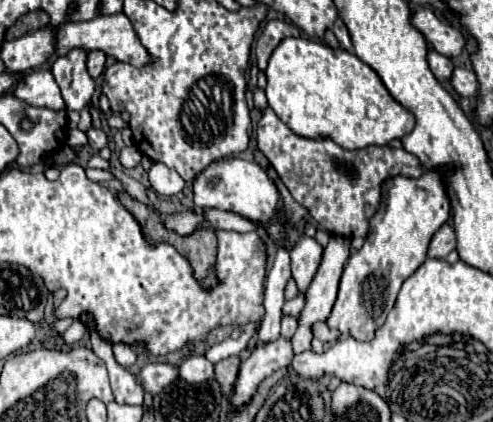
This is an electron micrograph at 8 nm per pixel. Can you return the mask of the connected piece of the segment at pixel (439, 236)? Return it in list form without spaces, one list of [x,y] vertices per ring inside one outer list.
[[[443,224],[429,244],[429,258],[445,258],[451,250],[455,250],[455,230],[449,224]]]

